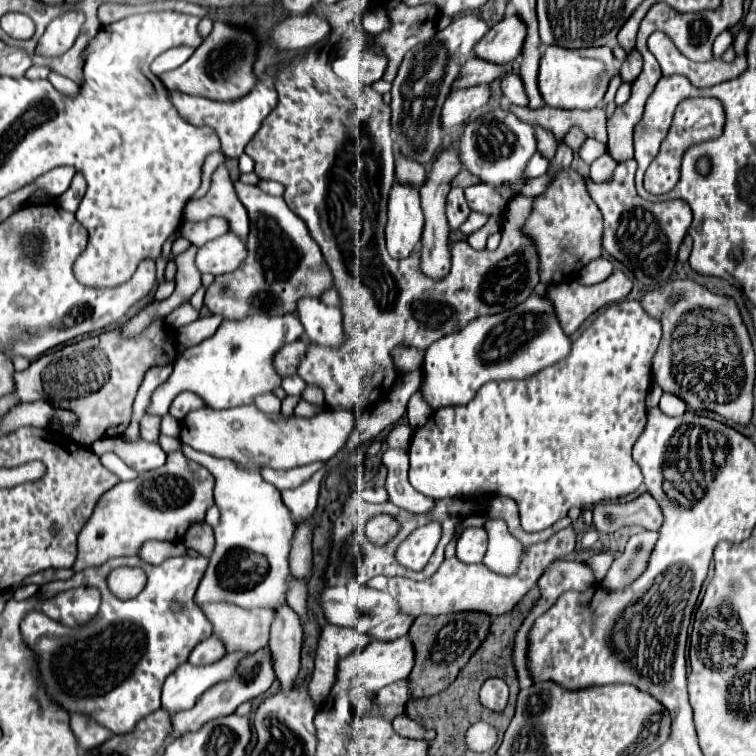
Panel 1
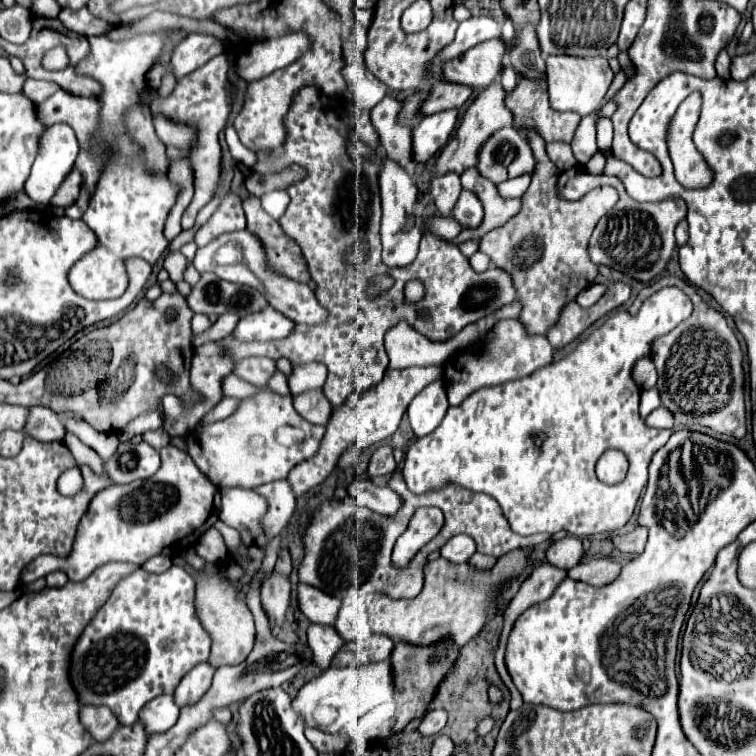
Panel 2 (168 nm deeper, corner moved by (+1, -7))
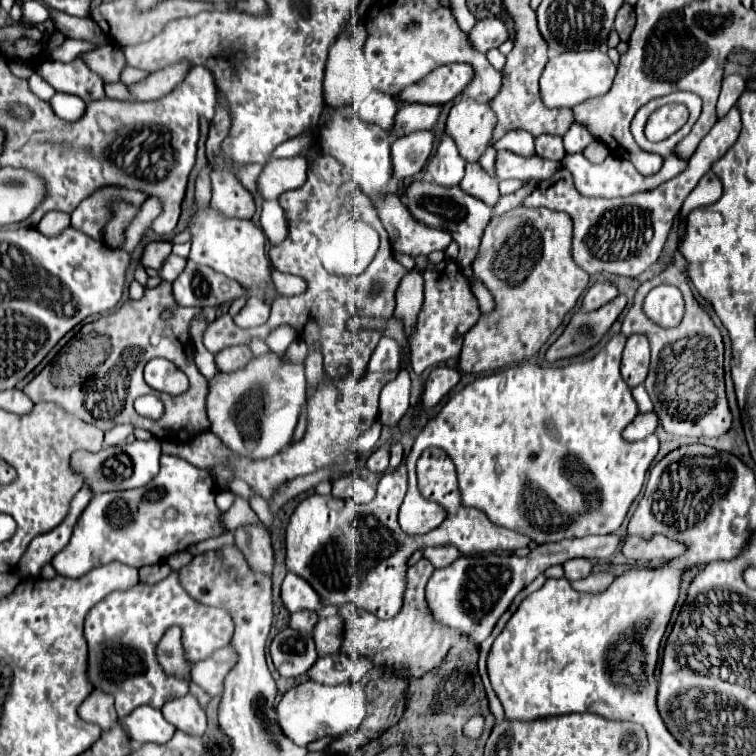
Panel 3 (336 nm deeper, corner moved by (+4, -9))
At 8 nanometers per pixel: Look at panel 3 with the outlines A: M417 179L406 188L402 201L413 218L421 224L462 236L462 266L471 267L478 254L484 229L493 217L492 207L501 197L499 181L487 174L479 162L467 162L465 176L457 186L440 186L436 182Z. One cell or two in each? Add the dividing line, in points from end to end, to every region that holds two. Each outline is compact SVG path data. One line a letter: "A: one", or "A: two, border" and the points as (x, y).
A: two, border (459, 185), (466, 193), (479, 198), (491, 208)

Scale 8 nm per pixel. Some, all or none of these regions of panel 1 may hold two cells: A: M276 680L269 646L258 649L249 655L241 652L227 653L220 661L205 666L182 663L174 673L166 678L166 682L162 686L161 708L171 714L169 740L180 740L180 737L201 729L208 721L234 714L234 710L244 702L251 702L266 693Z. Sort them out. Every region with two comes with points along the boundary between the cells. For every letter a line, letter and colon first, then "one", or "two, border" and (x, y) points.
A: two, border (248, 655), (237, 663), (230, 677), (212, 684), (191, 707), (171, 714)

